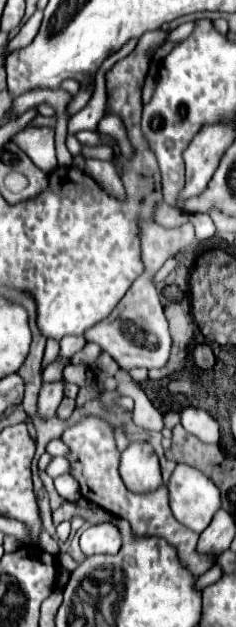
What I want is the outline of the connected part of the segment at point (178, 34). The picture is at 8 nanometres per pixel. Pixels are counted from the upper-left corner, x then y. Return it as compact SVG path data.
M195 21L184 23L178 26L176 29L169 32L165 43L167 42L178 42L183 39L186 39L195 28Z

